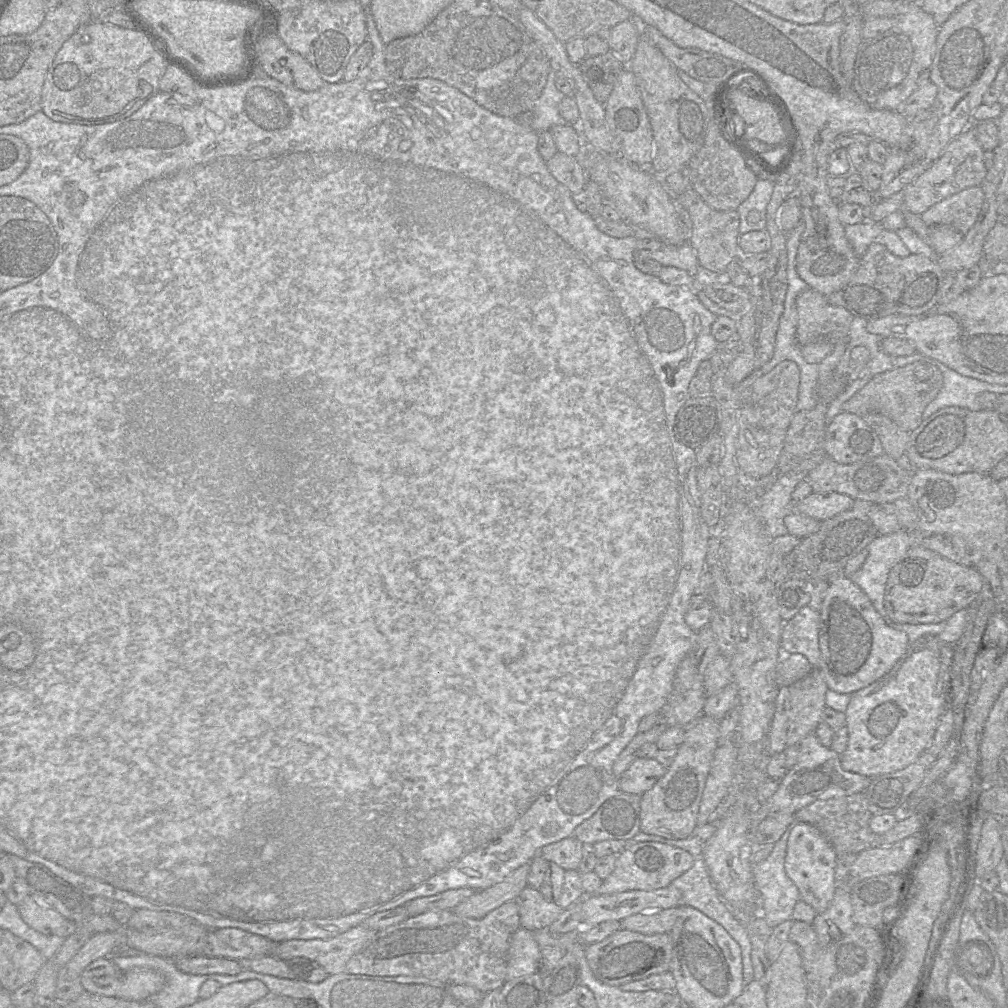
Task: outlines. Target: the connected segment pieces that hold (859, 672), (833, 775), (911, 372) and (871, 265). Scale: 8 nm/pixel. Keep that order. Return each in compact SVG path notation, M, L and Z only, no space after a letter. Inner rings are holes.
M848 577L829 582L820 614L819 670L828 687L852 694L885 676L909 647L905 632L889 627L866 594Z
M813 733L801 741L796 765L779 782L779 787L773 796L751 812L751 821L760 822L773 812L795 814L816 800L828 800L864 792L870 783L870 777L845 771L841 766L840 755L831 748L823 746Z
M917 361L878 374L864 388L842 405L843 411L865 416L880 413L895 422L902 430L912 432L923 421L923 411L937 396L943 386L943 374L939 368L925 361Z
M872 243L860 258L849 282L827 296L827 301L866 321L889 315L917 316L935 307L946 273L932 259L918 254L898 257L883 244Z

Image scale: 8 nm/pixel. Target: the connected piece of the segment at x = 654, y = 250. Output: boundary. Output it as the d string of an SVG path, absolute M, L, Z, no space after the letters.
M637 239L635 252L651 258L662 266L673 266L695 276L700 268L696 251L689 242L670 245L657 239Z

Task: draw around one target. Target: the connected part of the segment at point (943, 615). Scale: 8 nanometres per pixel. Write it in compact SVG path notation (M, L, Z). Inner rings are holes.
M913 546L891 569L885 588L884 606L896 624L938 624L966 610L984 586L974 567L952 562L934 551Z

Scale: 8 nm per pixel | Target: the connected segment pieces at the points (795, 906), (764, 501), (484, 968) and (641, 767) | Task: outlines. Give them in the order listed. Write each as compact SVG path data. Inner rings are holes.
M794 820L787 827L780 839L773 844L773 850L770 855L764 861L753 865L752 869L755 887L760 896L760 914L771 928L789 919L803 921L812 925L817 914L812 906L800 899L798 888L785 871L787 842L790 831L796 823L797 821Z
M800 472L781 475L771 488L758 495L757 510L773 539L788 534L784 517L794 510L796 503L792 499L792 493L807 475L808 473Z
M515 900L502 904L480 919L460 917L453 910L431 910L376 932L373 939L349 960L345 972L373 976L426 977L447 985L469 985L485 994L501 988L506 981L511 939L520 927L519 907Z
M636 757L619 778L623 793L642 795L665 774L667 768L656 759Z

